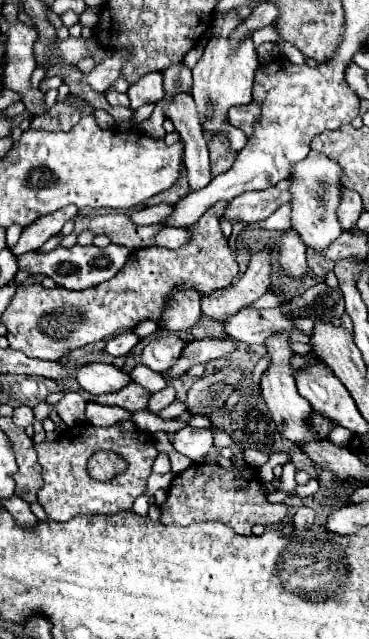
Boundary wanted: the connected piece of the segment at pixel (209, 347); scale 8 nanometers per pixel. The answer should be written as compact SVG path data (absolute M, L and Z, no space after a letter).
M216 338L192 340L184 346L184 350L182 350L180 358L176 360L176 364L170 370L166 370L162 376L164 378L178 378L178 376L186 374L196 364L228 356L234 348L236 348L234 340L216 340Z

